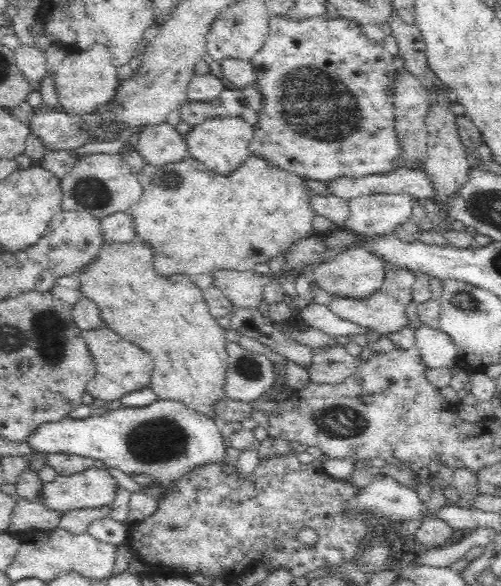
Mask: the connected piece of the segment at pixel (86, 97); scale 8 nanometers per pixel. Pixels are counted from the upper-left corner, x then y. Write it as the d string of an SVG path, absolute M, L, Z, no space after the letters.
M94 43L86 50L64 56L51 78L55 82L61 106L68 115L84 116L98 113L112 100L119 79L111 57L110 48L102 43Z

